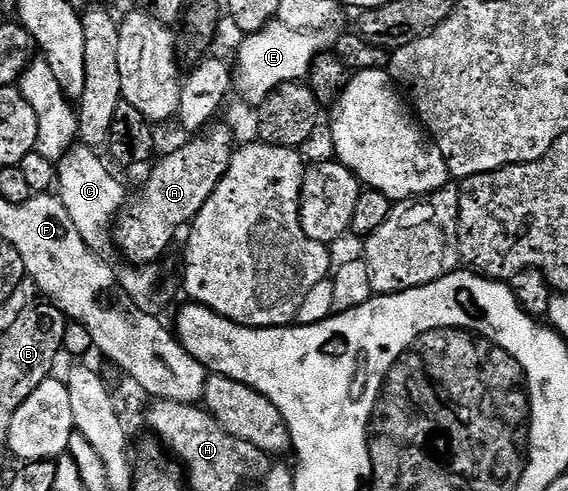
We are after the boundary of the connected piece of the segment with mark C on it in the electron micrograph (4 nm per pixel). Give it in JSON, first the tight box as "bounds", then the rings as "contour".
{"bounds":[56,142,127,254],"contour":[[[82,142],[69,149],[56,167],[57,195],[87,246],[101,254],[103,250],[112,247],[113,225],[126,205],[127,197],[124,186],[95,153],[92,147]]]}

